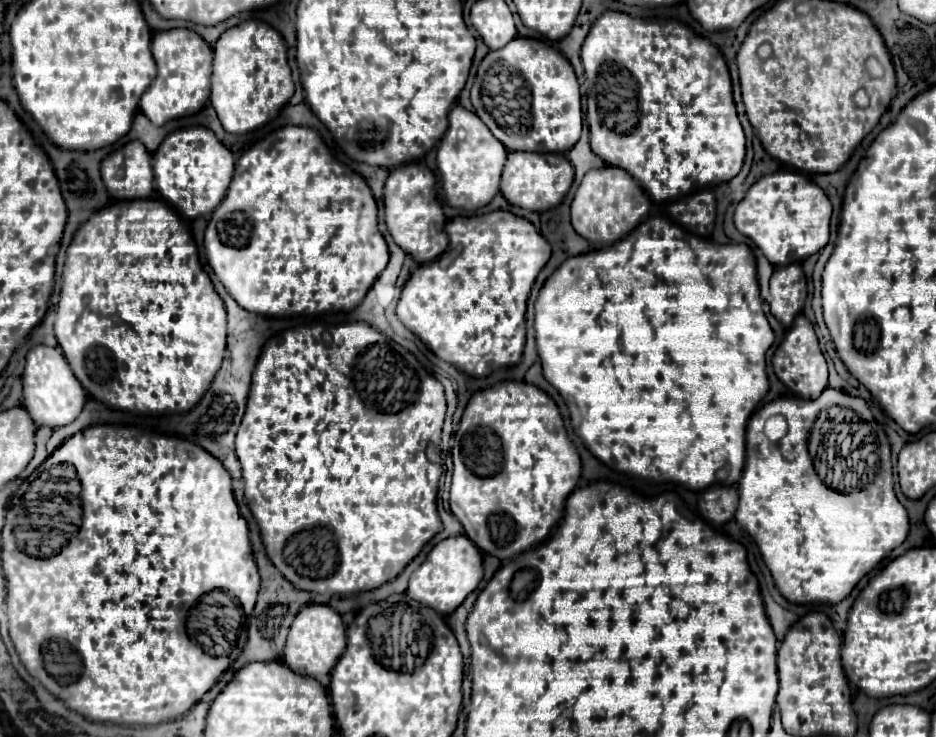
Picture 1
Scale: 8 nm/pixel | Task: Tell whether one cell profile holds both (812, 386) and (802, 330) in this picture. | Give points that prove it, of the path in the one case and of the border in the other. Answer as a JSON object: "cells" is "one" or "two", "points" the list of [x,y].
{"cells":"one","points":[[811,348]]}

